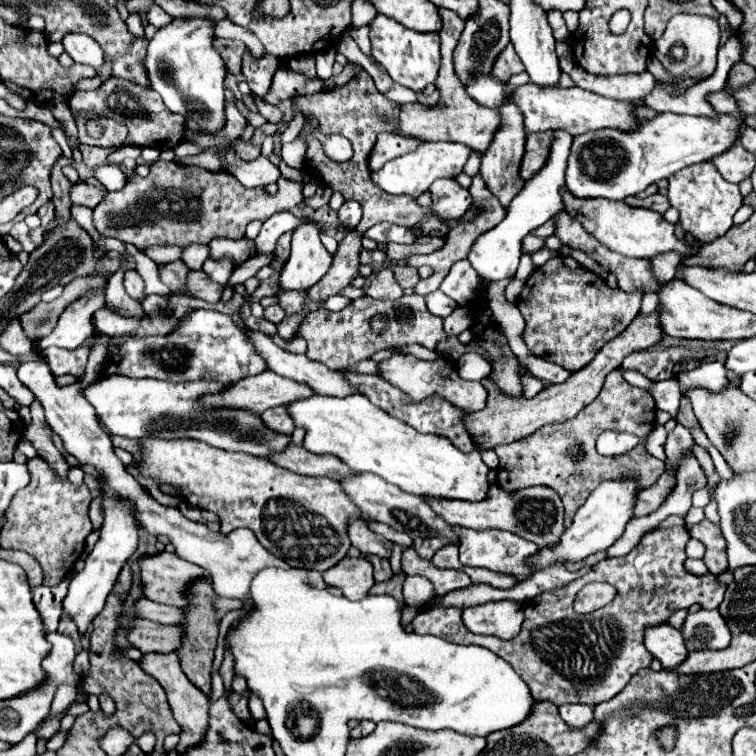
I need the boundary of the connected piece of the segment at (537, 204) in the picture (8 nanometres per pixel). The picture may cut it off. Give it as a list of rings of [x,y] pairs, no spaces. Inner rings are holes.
[[[556,131],[554,135],[556,137],[554,137],[554,143],[552,143],[548,163],[532,179],[528,179],[524,189],[512,199],[510,207],[506,209],[504,221],[498,223],[494,229],[486,231],[484,235],[480,235],[480,239],[476,239],[476,243],[472,245],[472,249],[468,253],[468,261],[478,271],[478,275],[484,277],[486,281],[502,281],[502,279],[514,277],[516,267],[518,267],[518,259],[520,259],[522,239],[532,229],[540,227],[552,215],[556,215],[558,211],[564,209],[564,203],[562,203],[558,189],[564,185],[564,169],[566,169],[566,159],[568,159],[570,145],[572,145],[572,135],[564,133],[564,131]]]

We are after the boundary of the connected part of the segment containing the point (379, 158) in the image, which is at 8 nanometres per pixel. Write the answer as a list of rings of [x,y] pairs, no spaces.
[[[380,133],[376,147],[372,149],[372,155],[370,155],[370,169],[372,171],[380,169],[390,159],[396,159],[408,151],[414,151],[420,143],[422,143],[420,139],[404,139],[402,135]]]

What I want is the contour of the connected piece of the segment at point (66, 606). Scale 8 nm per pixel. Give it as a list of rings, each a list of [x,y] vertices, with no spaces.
[[[100,491],[100,495],[104,497],[104,523],[102,523],[102,531],[100,531],[100,539],[96,543],[96,547],[92,549],[92,553],[88,555],[88,559],[84,561],[82,571],[78,571],[68,587],[68,595],[62,602],[62,610],[66,615],[72,615],[74,623],[80,629],[80,633],[84,635],[84,627],[88,627],[100,611],[105,606],[106,597],[114,587],[114,581],[122,569],[122,565],[132,557],[132,553],[136,551],[138,545],[138,523],[132,517],[132,511],[128,507],[126,501],[120,499],[112,499],[106,493]]]

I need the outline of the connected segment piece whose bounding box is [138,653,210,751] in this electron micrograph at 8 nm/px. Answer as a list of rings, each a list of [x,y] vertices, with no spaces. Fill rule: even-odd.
[[[144,653],[138,663],[142,665],[142,669],[148,675],[152,675],[164,687],[164,691],[168,695],[168,703],[172,705],[174,719],[182,727],[180,743],[178,743],[176,751],[186,751],[188,747],[200,743],[202,741],[202,735],[206,731],[206,725],[208,725],[208,707],[210,707],[208,705],[208,697],[200,689],[196,689],[190,679],[186,679],[186,675],[180,669],[178,657],[174,653]]]

